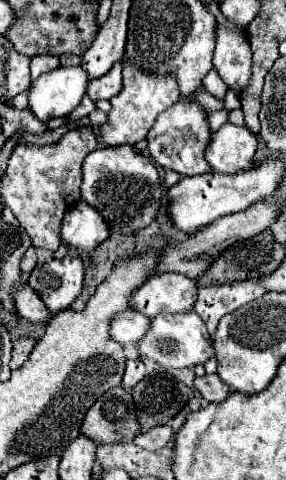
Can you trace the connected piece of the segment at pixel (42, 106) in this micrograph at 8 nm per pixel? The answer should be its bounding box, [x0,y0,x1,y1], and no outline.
[30,66,88,122]

